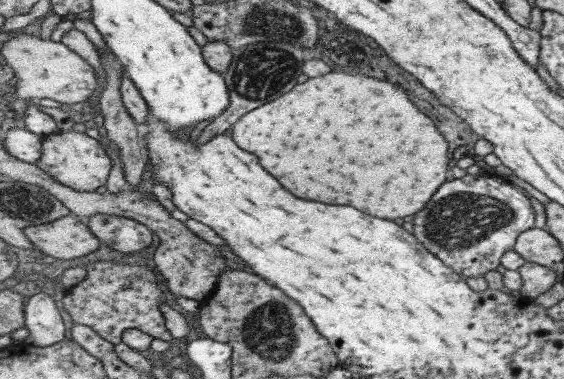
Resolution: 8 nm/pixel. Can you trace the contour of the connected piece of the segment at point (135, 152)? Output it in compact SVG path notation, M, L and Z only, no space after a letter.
M75 20L74 27L83 31L90 38L90 41L93 41L100 55L102 55L102 63L108 74L107 86L101 94L99 101L100 113L104 116L103 129L110 142L119 150L121 161L124 164L128 186L136 190L138 189L137 186L142 183L142 175L144 175L144 171L146 171L147 157L142 153L142 147L140 147L138 123L136 123L135 119L130 115L130 112L123 102L121 77L126 74L126 71L124 70L122 62L114 55L114 52L110 50L107 41L104 41L104 36L100 33L100 30L92 23L92 20Z

